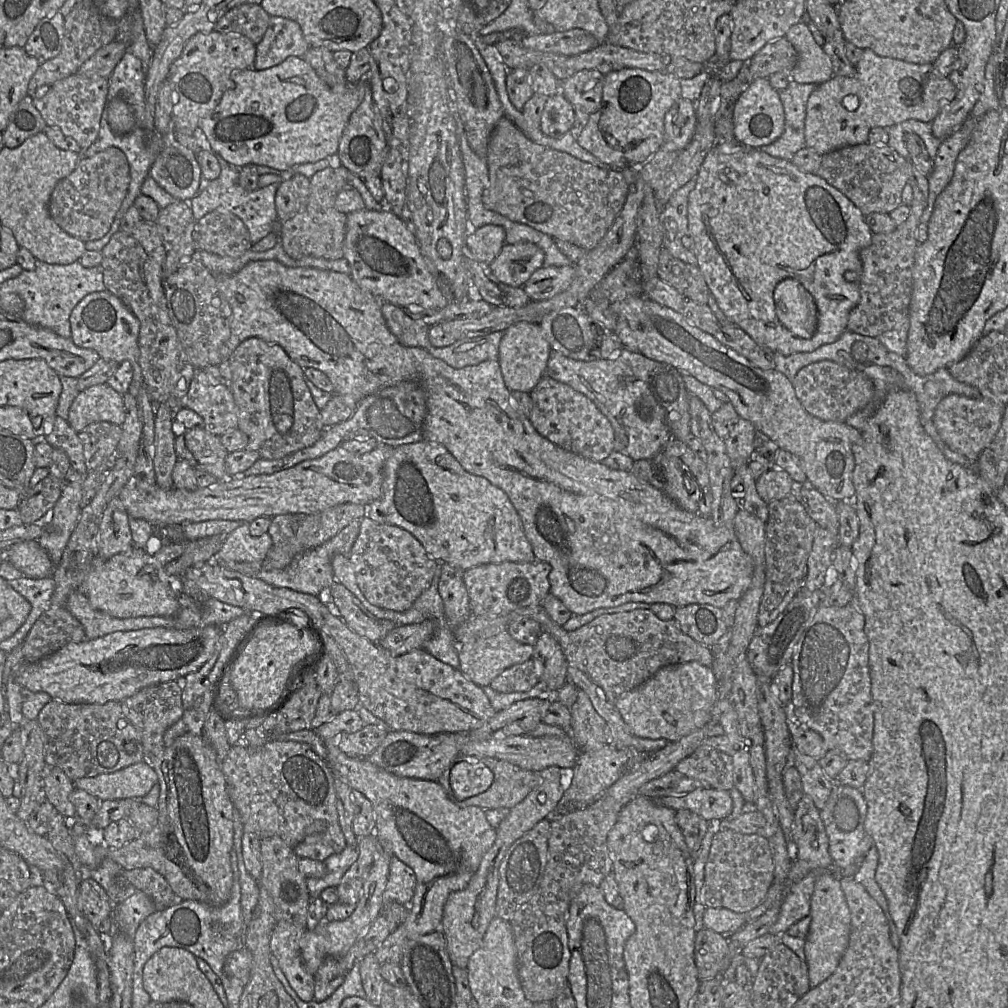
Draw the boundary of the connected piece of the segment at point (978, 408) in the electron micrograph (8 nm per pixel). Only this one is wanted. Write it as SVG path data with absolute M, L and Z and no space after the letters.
M959 394L945 396L936 406L933 424L942 441L953 451L965 456L971 461L977 461L981 452L995 438L1006 405L988 398L970 398Z

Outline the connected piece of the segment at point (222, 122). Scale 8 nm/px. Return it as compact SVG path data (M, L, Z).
M290 56L282 63L265 70L245 69L233 71L231 74L233 87L226 90L216 108L201 121L199 128L206 135L213 152L236 166L262 165L275 168L280 171L290 170L292 167L304 163L313 163L321 159L336 155L339 149L341 136L351 114L357 109L363 100L364 86L358 83L348 82L344 86L328 86L314 71L314 69L301 57Z

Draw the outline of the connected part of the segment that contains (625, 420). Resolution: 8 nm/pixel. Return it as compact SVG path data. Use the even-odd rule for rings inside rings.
M622 349L608 359L581 361L551 351L546 376L569 385L589 398L611 423L614 433L614 451L634 461L653 459L672 438L667 425L666 410L656 401L652 391L652 377L660 364L647 356Z

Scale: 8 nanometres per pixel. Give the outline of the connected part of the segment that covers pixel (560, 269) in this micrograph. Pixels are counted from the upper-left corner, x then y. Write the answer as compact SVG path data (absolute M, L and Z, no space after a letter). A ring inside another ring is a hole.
M542 266L523 285L532 301L548 300L565 291L575 276L575 266Z

